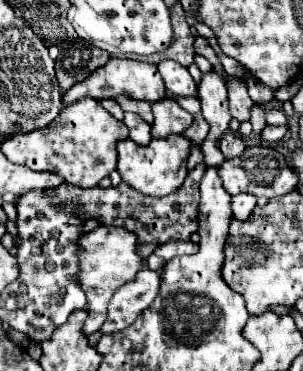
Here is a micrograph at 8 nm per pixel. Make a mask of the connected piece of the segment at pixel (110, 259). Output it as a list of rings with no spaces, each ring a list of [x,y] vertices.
[[[99,225],[91,233],[81,237],[81,245],[85,247],[85,253],[79,257],[79,279],[81,287],[87,291],[89,299],[85,309],[89,311],[89,317],[85,321],[85,333],[93,333],[101,329],[101,323],[105,323],[105,311],[109,307],[109,299],[113,297],[113,291],[117,287],[123,287],[145,267],[145,261],[137,255],[137,235],[131,231],[125,231],[125,227],[105,227]]]

